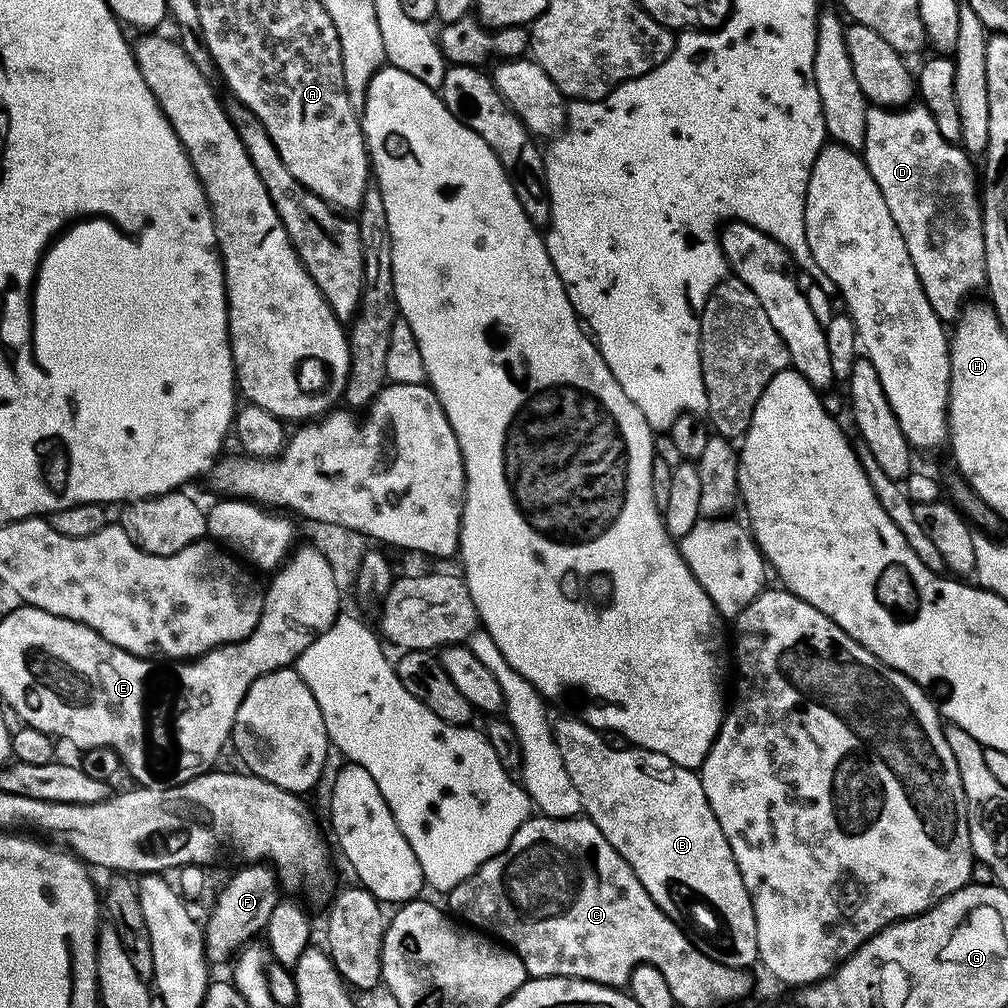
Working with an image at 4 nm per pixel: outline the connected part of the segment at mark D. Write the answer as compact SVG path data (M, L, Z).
M916 102L911 106L905 106L896 111L890 108L881 108L879 111L869 110L866 114L866 138L864 139L862 155L866 166L870 170L870 178L874 178L874 182L878 182L878 190L882 190L882 198L886 198L886 207L890 210L890 218L894 218L898 230L906 242L906 250L914 262L914 270L922 282L924 293L930 302L930 306L934 310L934 314L938 314L940 320L952 322L961 315L962 309L969 299L967 296L970 295L976 287L981 287L981 285L985 283L983 214L981 212L981 193L978 191L977 173L975 176L968 168L944 168L944 148L946 148L946 142L942 138L942 134L938 134L938 126L934 126L934 118L930 114L930 110L924 107L923 103Z

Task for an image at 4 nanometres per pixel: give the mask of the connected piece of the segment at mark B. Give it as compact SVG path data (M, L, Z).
M579 718L573 720L556 720L554 724L556 741L558 748L562 750L562 762L566 762L566 774L570 774L570 782L574 782L574 787L578 789L578 798L583 815L602 830L606 842L622 854L624 861L632 867L638 882L646 886L646 894L654 898L654 902L665 912L669 918L678 925L682 931L694 942L702 954L714 958L714 962L722 962L722 966L734 966L735 968L751 969L752 963L755 965L760 959L758 950L758 926L756 925L756 915L750 894L742 882L742 874L738 870L738 862L734 862L734 850L730 850L730 842L726 842L726 834L722 834L722 826L718 826L718 818L714 818L714 810L710 810L710 802L706 802L706 790L702 790L702 782L699 775L691 768L683 768L677 764L672 764L670 758L666 758L657 752L647 752L645 748L627 746L624 750L614 750L611 743L597 729L585 724Z

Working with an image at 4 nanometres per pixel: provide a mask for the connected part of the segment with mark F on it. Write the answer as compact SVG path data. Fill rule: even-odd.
M248 862L233 874L216 898L204 929L204 954L213 965L227 965L245 944L255 941L265 931L278 901L278 876L267 863ZM258 935L258 936L256 936ZM228 960L228 961L227 961Z

